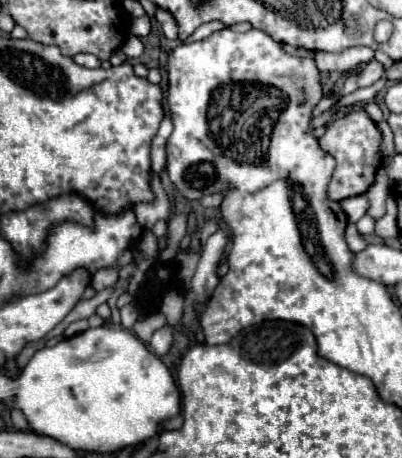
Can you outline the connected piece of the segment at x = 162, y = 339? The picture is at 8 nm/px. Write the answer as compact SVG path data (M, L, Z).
M165 325L163 329L153 333L153 339L151 339L149 345L151 345L151 349L157 357L163 357L171 349L171 341L173 341L173 331L171 331L169 325Z

